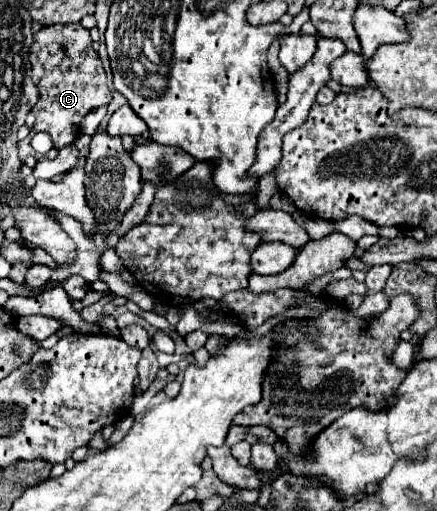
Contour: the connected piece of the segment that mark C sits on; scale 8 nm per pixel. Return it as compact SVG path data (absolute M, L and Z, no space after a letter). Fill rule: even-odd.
M51 25L43 27L35 33L35 41L31 45L31 71L35 85L41 91L41 97L37 105L33 107L35 113L35 125L31 129L31 135L23 141L19 141L19 159L23 161L27 155L33 155L37 159L55 159L61 147L71 145L79 137L79 125L83 117L101 105L109 105L111 91L107 87L107 77L101 65L101 59L93 51L89 30L81 25ZM47 131L53 141L55 149L51 149L45 155L39 155L31 147L31 139L35 133Z

